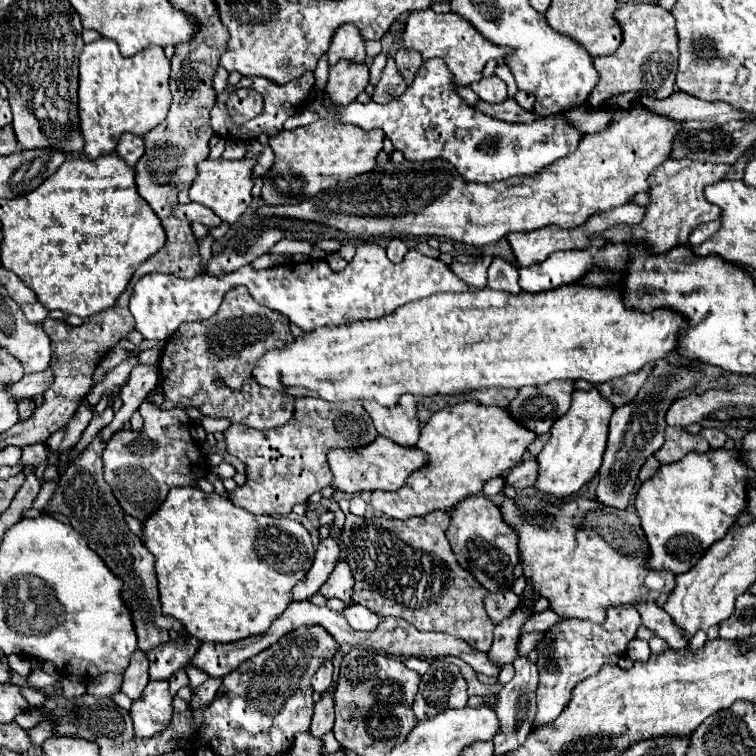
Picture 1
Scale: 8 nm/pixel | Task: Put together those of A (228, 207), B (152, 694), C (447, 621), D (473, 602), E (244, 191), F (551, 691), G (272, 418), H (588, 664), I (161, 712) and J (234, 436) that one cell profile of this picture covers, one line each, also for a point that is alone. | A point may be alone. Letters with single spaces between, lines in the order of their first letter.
A E
B I
C D
F H
G
J

